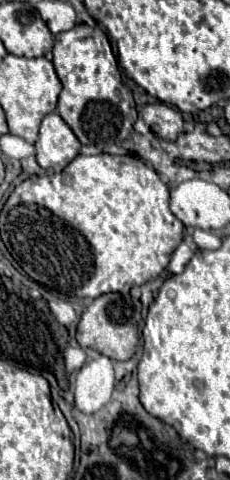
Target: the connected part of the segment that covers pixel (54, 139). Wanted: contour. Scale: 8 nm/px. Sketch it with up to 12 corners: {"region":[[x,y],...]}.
{"region":[[57,113],[41,121],[35,149],[43,169],[61,171],[81,143]]}

